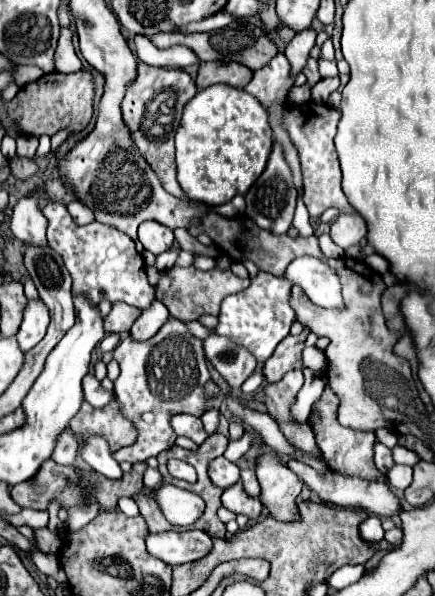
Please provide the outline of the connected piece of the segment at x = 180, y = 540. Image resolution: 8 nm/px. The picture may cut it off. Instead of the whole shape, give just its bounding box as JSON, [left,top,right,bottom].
[147,530,213,566]

